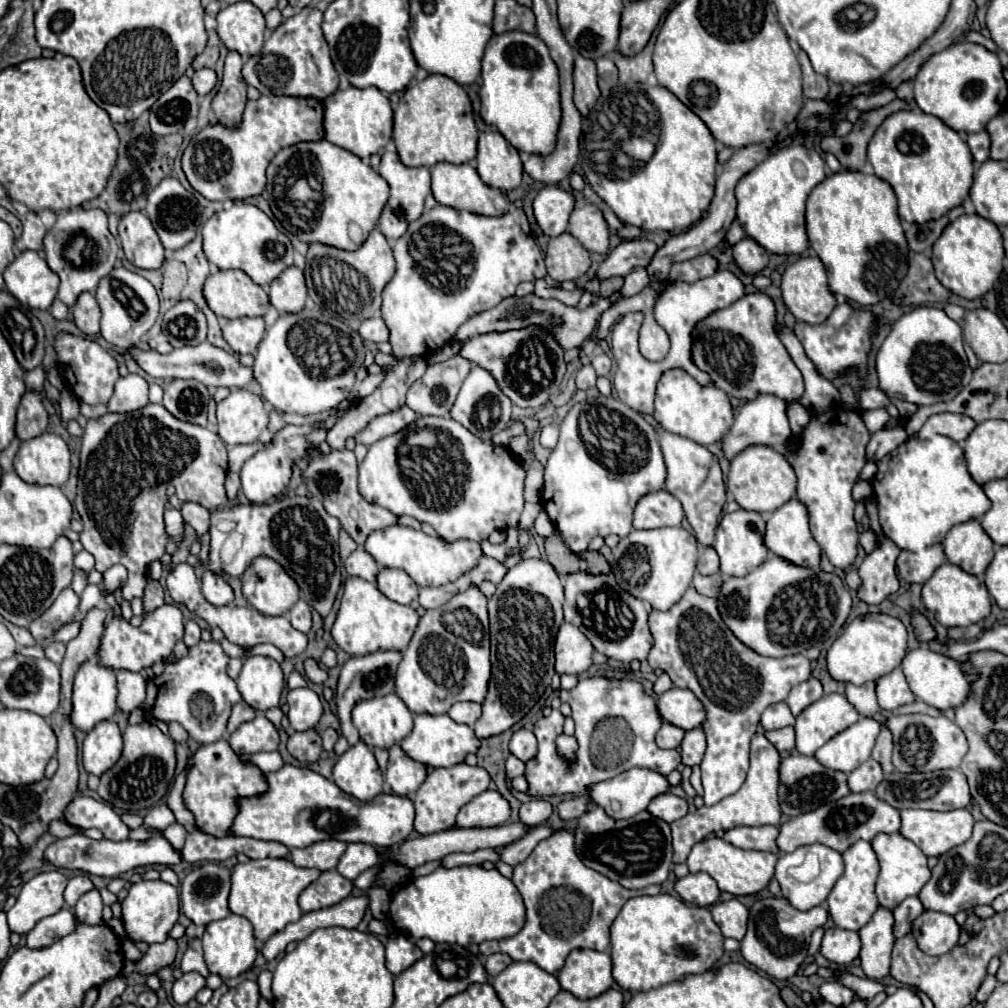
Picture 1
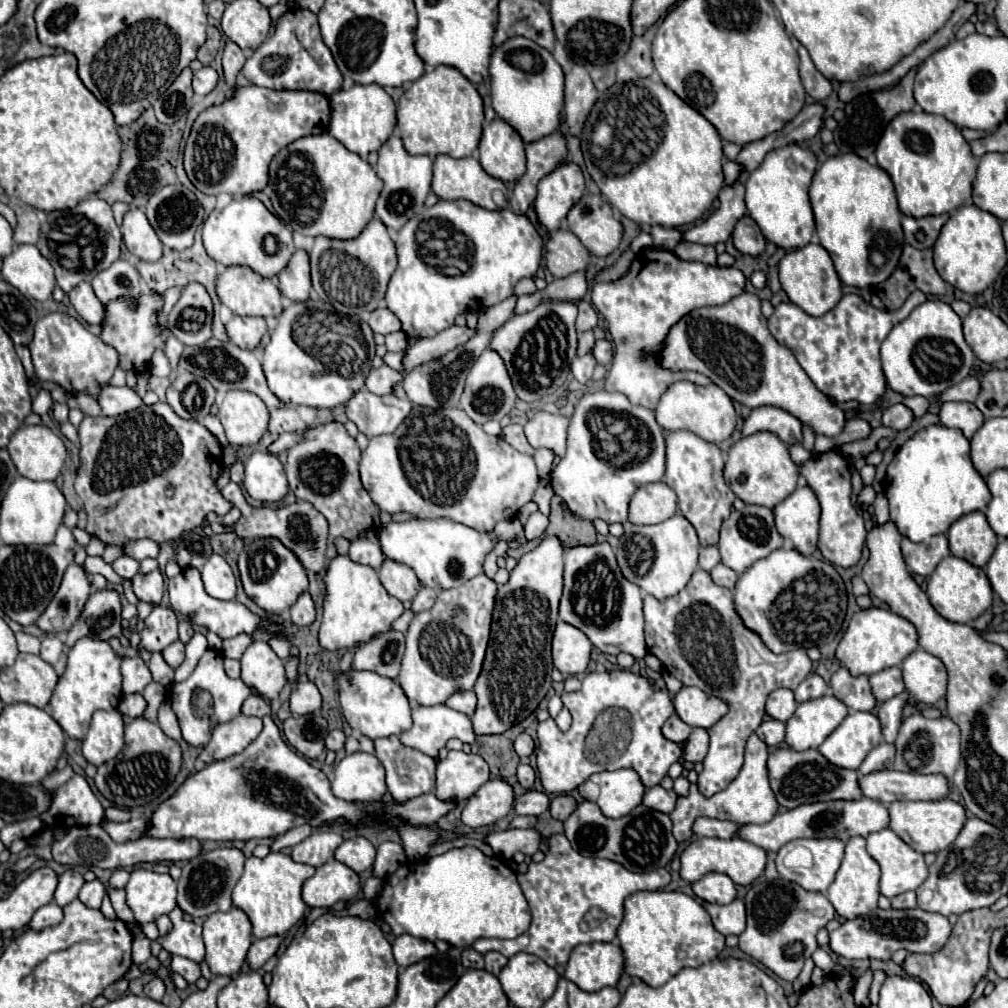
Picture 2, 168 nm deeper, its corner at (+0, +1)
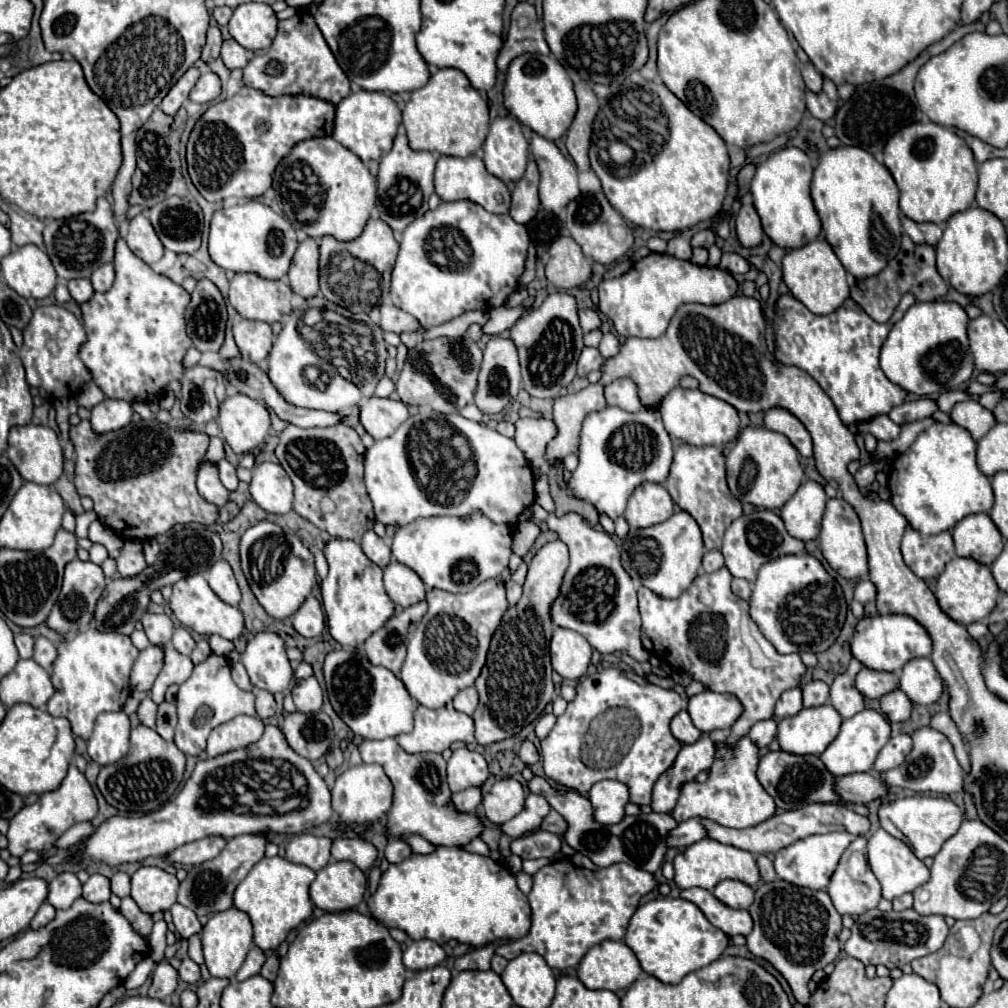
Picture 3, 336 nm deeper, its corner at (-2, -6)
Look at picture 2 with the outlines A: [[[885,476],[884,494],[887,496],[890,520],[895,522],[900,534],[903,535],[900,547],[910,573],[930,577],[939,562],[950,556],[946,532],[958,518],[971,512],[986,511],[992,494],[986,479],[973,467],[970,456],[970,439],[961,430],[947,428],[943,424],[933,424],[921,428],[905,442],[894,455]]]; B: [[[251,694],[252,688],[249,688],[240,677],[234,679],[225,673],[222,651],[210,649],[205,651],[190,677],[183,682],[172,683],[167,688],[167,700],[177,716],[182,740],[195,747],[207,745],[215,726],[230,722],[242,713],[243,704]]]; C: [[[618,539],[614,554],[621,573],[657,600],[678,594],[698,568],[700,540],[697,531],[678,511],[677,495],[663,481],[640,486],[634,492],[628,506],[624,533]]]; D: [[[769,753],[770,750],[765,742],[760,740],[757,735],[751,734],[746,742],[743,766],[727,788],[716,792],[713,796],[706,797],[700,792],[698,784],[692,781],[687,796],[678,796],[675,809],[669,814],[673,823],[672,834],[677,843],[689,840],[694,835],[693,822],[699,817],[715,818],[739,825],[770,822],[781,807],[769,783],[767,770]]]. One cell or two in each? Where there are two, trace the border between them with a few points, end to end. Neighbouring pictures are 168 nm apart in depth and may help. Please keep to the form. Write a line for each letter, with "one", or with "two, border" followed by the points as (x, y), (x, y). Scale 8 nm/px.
A: two, border (945, 534), (936, 533), (924, 541), (913, 541), (908, 537), (904, 537)
B: one
C: two, border (677, 510), (670, 517), (656, 523), (635, 524), (627, 522)
D: one

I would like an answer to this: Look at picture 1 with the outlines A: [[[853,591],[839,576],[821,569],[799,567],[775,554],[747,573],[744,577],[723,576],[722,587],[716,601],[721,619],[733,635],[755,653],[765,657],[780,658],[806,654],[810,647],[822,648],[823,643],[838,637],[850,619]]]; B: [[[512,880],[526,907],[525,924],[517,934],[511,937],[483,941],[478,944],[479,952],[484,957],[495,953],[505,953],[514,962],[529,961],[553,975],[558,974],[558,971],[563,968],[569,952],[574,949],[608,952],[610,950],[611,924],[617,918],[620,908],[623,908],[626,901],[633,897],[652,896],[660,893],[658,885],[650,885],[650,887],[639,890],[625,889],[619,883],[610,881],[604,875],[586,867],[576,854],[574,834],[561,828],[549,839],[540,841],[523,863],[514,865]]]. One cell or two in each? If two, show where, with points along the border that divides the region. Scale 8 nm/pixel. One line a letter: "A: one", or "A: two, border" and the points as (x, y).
A: one
B: one

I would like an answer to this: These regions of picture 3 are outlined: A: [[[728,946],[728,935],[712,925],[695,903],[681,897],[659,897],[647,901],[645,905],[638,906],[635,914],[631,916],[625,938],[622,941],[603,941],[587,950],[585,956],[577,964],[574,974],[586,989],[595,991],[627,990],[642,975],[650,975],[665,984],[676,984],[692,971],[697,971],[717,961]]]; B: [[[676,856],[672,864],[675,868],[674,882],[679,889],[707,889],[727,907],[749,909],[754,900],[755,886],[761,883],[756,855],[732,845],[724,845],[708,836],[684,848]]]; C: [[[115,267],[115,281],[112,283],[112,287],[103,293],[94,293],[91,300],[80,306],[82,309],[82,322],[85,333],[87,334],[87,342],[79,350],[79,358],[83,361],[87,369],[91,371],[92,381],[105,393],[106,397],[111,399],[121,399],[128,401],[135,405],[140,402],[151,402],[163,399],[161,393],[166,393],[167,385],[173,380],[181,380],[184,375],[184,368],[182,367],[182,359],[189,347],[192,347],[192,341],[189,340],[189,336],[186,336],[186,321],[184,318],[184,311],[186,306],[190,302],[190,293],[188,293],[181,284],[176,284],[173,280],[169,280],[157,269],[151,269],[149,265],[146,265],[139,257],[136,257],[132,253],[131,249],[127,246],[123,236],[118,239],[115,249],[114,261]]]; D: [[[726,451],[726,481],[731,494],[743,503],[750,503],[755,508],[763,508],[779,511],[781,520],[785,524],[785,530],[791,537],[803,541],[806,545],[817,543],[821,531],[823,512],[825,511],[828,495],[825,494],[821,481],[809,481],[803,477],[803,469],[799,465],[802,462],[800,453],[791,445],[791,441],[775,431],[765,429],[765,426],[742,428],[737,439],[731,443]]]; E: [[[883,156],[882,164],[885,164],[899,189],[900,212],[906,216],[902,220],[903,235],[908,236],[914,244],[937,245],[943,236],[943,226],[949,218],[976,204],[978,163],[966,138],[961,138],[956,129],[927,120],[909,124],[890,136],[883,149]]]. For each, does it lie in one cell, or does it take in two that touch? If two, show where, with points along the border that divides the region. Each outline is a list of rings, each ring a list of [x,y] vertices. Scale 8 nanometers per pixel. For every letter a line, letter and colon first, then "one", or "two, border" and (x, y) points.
A: two, border (622, 939), (636, 957), (643, 974)
B: two, border (754, 887), (741, 880), (724, 878), (712, 890)
C: one
D: two, border (805, 478), (793, 494), (779, 510)
E: two, border (905, 217), (917, 222), (934, 222), (942, 227)

